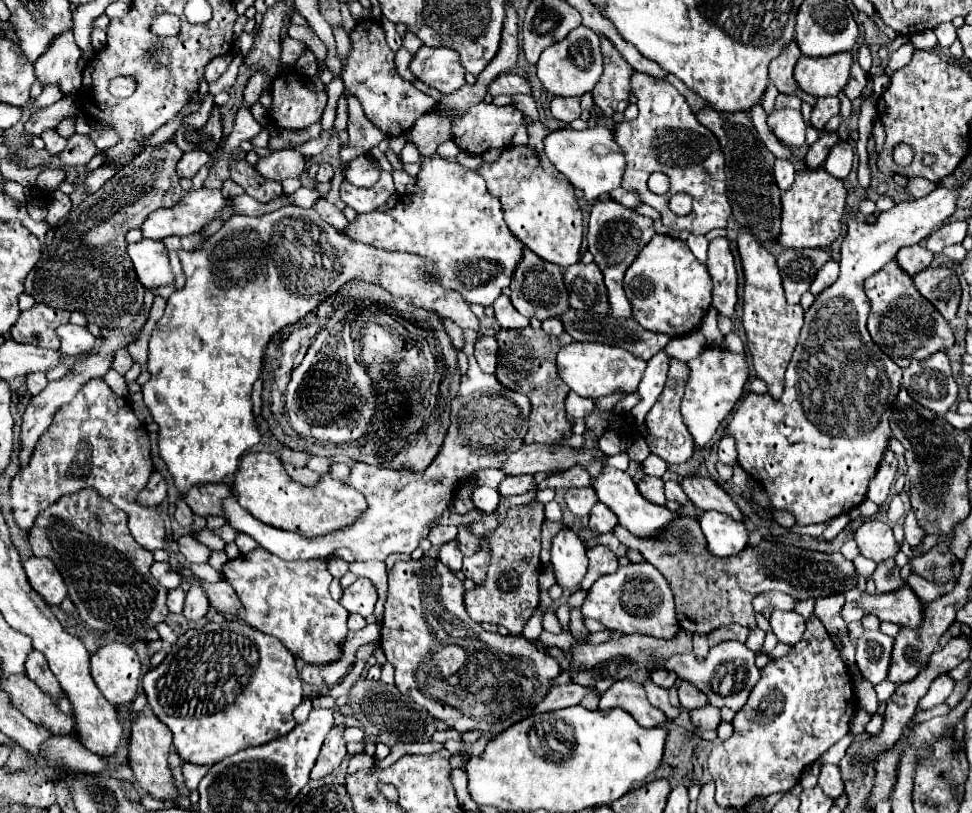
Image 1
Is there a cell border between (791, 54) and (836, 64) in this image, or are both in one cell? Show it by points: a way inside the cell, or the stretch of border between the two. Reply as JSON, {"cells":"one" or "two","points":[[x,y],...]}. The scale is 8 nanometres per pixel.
{"cells":"two","points":[[803,55],[794,68],[794,78],[804,92],[815,96],[817,99]]}

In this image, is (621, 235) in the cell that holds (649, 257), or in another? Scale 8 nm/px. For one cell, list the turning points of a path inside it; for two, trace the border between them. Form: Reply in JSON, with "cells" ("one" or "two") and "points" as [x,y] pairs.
{"cells":"two","points":[[631,317],[633,310],[624,292],[623,279],[626,270],[638,258],[642,248],[652,238],[655,238],[657,234]]}

